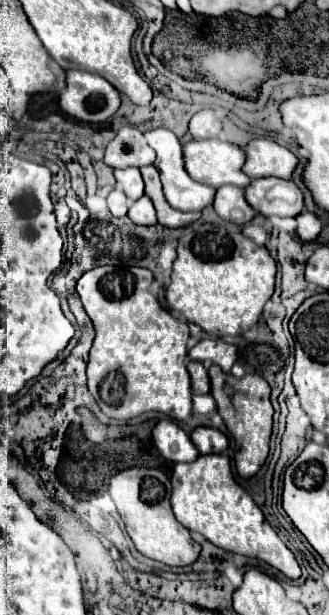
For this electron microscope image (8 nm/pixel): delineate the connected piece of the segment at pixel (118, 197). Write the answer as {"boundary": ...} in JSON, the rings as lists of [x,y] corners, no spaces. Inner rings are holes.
{"boundary":[[[117,182],[116,189],[107,196],[107,206],[109,206],[113,216],[125,216],[127,214],[127,206],[129,206],[127,194],[123,194],[123,190],[117,186]]]}

